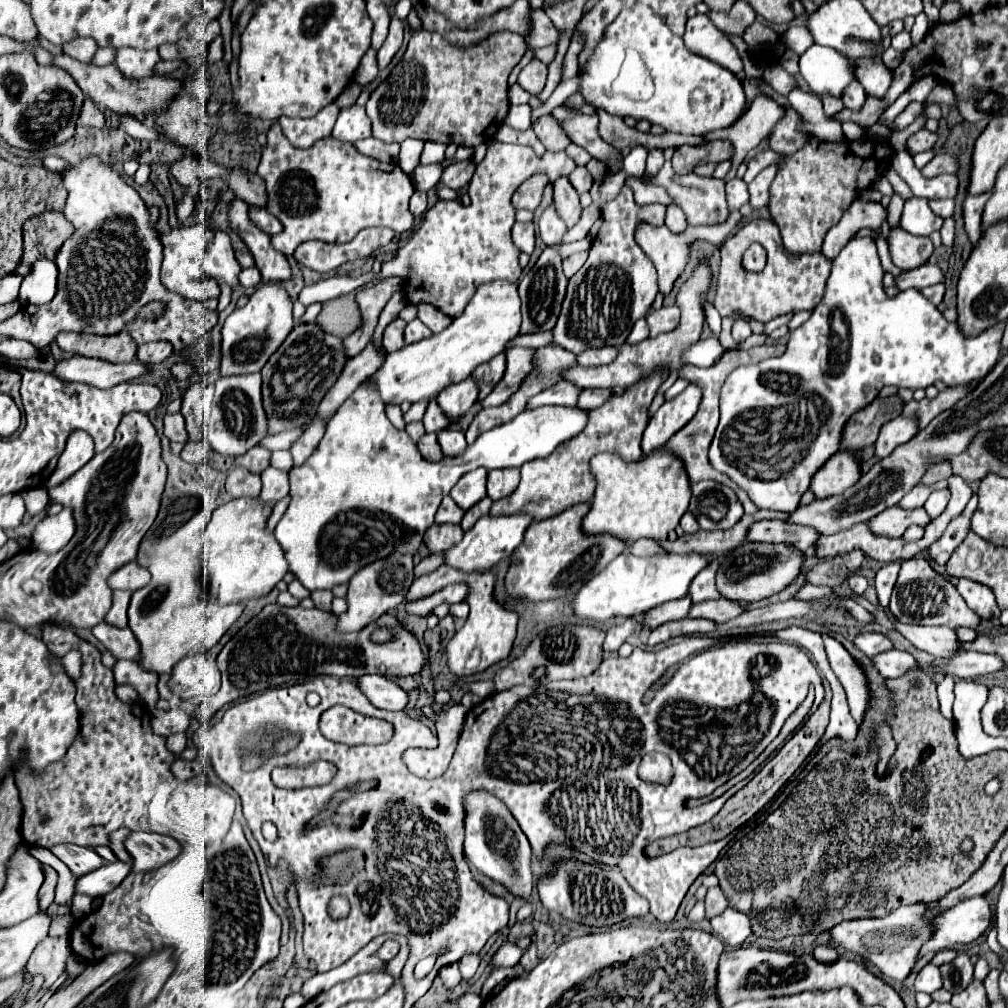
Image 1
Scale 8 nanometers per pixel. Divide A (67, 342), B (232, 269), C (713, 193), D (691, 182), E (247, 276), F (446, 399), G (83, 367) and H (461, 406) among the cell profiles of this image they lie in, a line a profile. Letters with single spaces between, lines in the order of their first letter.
A
B
C D
E
F H
G

